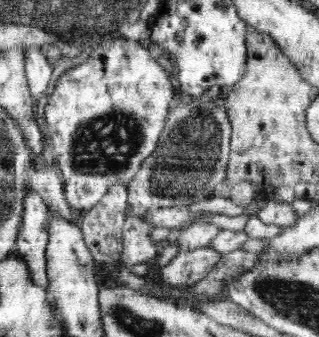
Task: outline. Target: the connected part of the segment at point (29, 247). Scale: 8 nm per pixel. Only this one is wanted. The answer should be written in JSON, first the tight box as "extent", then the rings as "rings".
{"extent":[16,187,49,291],"rings":[[[28,187],[23,199],[23,210],[19,232],[16,238],[16,251],[26,260],[35,285],[40,285],[48,291],[48,274],[46,274],[46,246],[49,240],[44,228],[49,209],[44,204],[42,196]]]}

